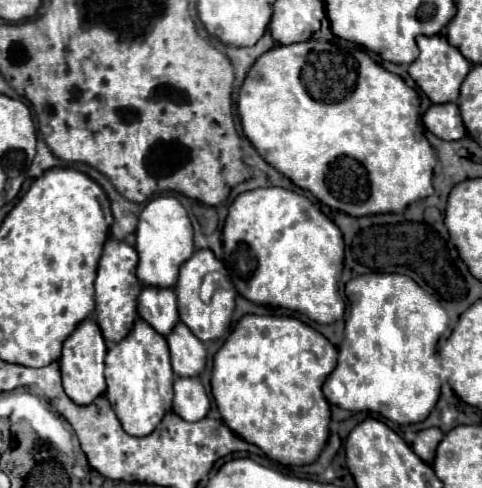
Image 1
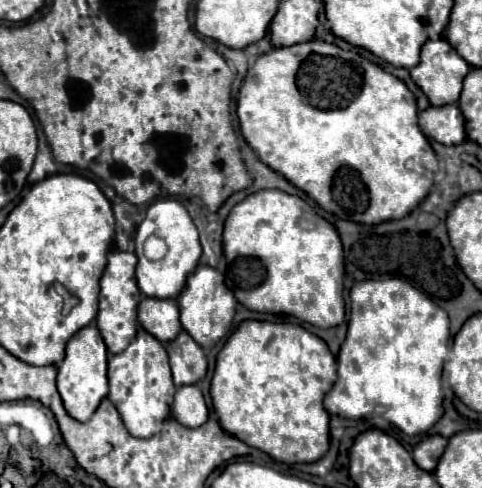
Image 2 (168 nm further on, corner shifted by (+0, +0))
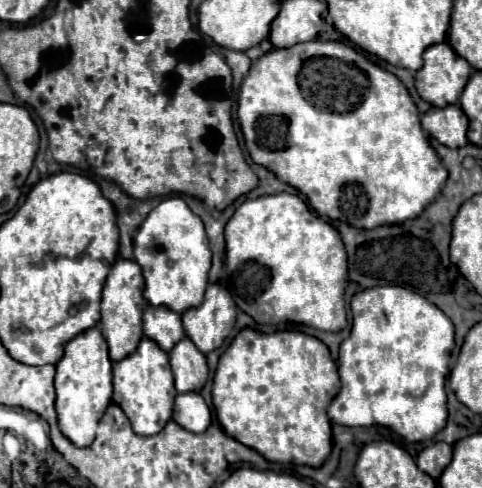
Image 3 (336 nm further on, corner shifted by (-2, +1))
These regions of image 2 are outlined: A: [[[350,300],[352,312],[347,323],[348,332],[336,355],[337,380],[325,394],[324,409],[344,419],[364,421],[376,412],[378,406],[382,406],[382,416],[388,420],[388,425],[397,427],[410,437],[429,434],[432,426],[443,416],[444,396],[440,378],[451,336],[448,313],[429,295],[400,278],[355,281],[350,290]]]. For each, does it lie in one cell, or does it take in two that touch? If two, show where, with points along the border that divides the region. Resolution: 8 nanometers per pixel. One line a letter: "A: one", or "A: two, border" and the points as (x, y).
A: one

